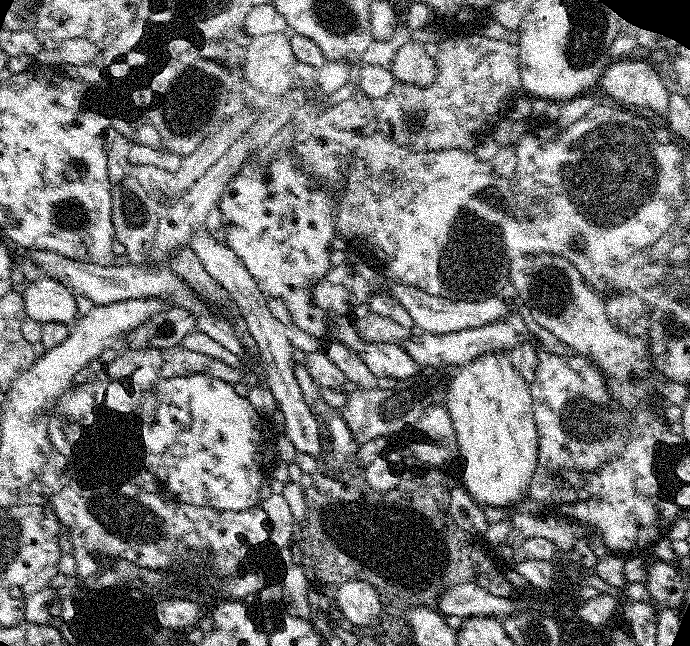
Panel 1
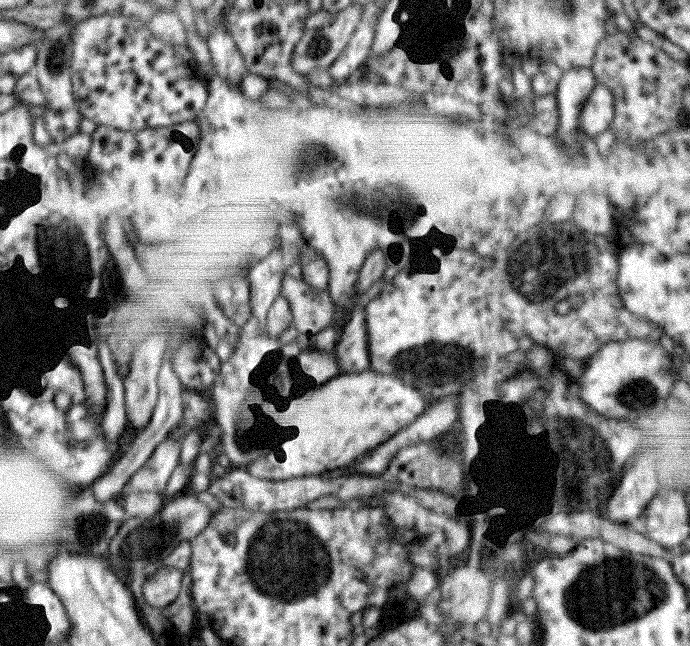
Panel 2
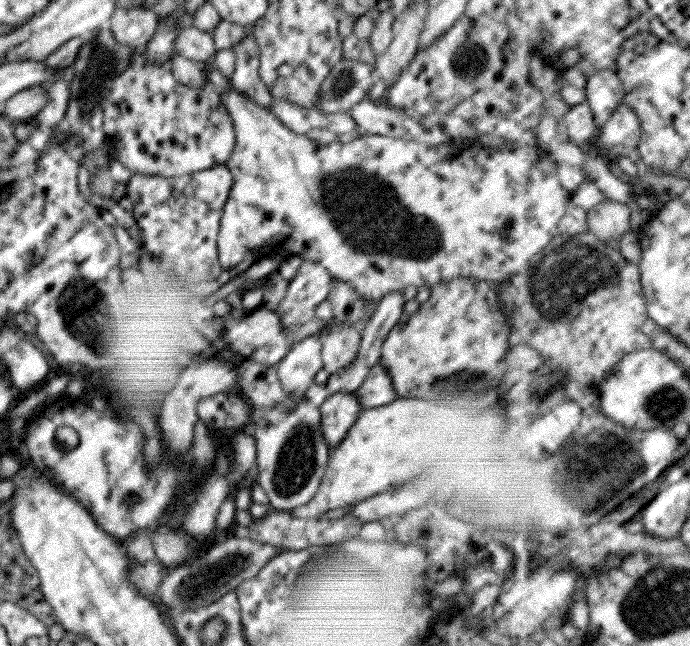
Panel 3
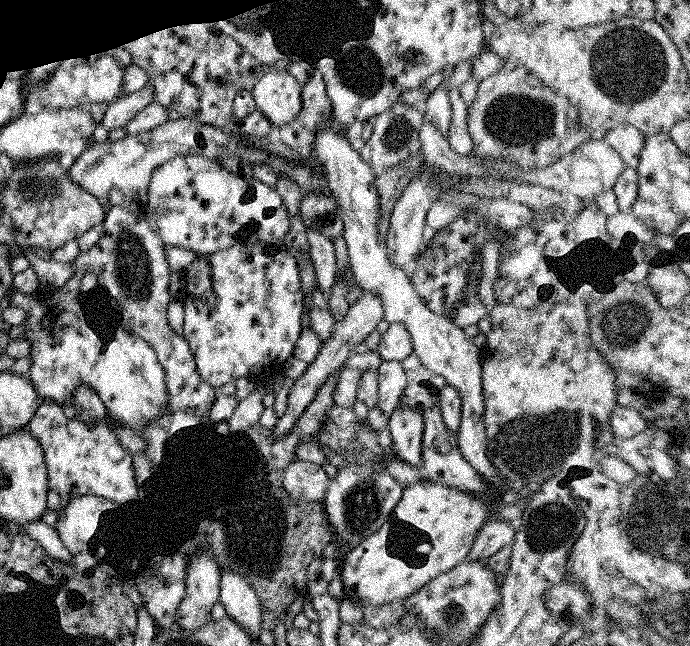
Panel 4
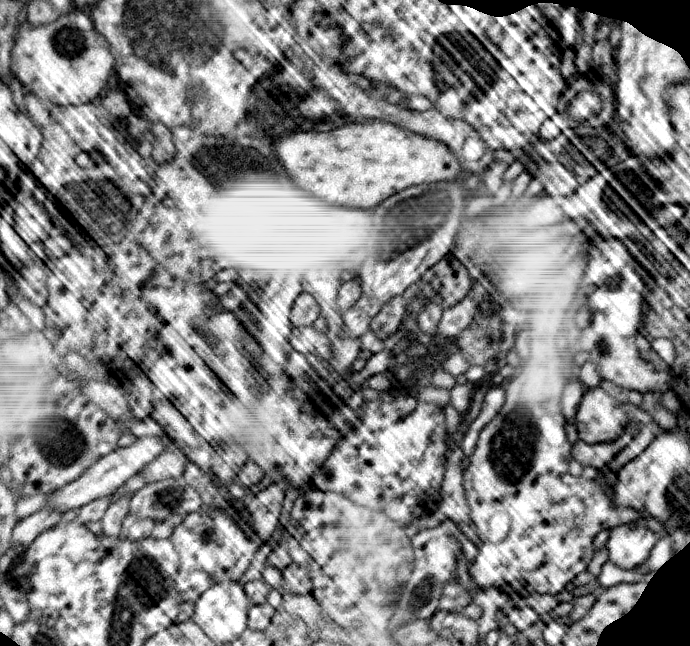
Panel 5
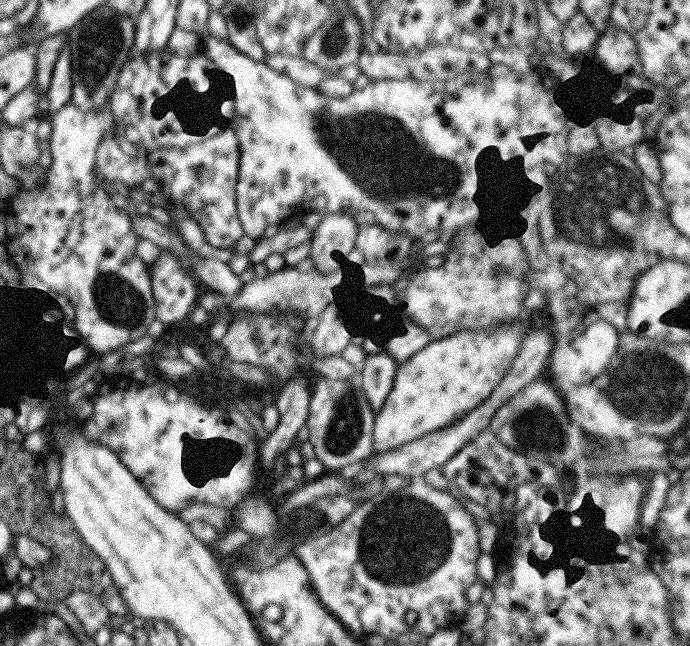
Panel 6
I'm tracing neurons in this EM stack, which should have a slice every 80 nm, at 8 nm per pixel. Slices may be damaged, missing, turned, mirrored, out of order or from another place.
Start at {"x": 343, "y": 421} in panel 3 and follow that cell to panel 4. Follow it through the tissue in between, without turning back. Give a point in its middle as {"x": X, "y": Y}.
{"x": 406, "y": 425}

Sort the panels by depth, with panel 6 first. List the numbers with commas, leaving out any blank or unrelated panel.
6, 3, 2, 5, 4, 1

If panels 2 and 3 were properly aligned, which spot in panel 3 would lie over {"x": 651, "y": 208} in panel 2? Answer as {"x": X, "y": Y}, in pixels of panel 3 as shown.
{"x": 669, "y": 216}

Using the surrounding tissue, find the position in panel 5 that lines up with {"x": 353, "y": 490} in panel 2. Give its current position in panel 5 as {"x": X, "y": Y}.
{"x": 371, "y": 100}

